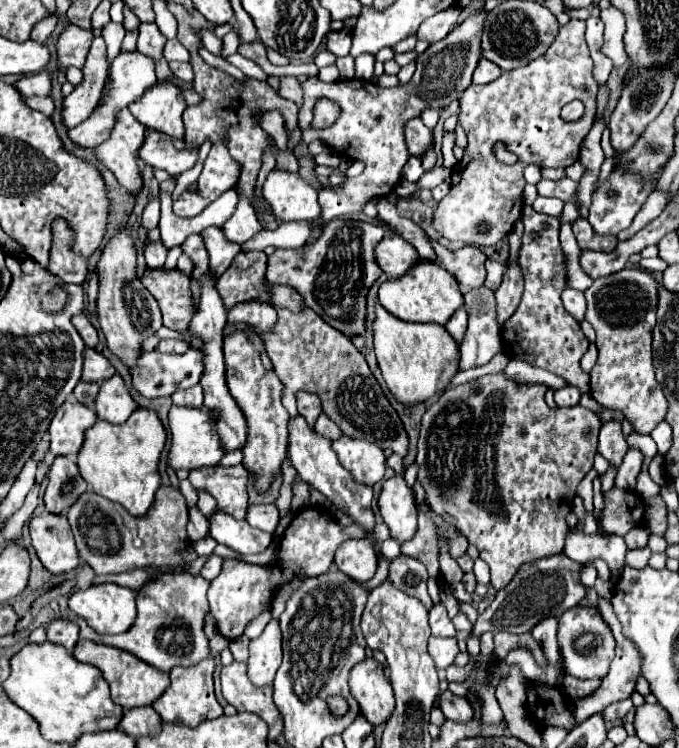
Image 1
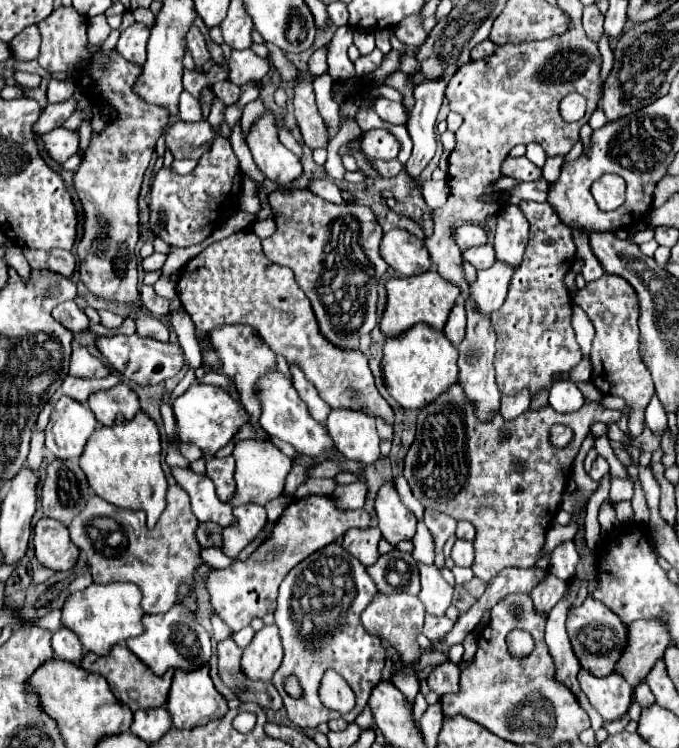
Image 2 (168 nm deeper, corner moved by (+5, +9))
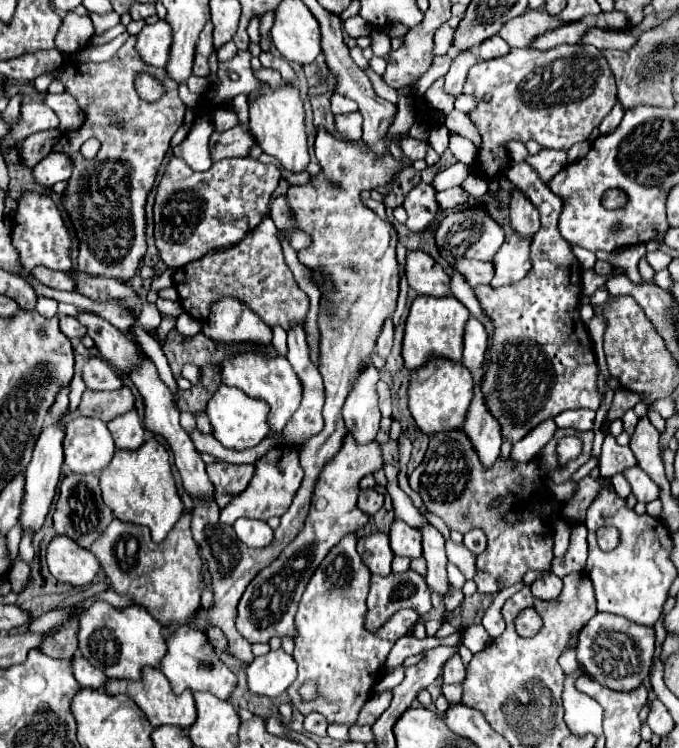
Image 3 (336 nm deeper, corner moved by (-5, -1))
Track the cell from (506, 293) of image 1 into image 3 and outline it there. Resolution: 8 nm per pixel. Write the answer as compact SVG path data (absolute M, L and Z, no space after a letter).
M514 191L510 199L510 225L514 233L522 239L532 239L540 229L540 217L536 207L522 195L522 191Z

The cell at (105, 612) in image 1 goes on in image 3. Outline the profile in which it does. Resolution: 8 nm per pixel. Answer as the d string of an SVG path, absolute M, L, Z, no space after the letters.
M96 601L80 615L80 629L78 629L78 651L94 663L94 667L102 669L110 679L140 679L142 667L158 667L162 655L166 653L166 641L162 635L162 625L146 611L142 605L130 607L112 607L106 601Z

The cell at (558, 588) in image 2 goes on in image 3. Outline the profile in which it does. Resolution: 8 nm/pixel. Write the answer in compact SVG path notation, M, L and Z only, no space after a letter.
M548 573L540 579L536 579L530 585L530 589L532 589L532 595L542 599L542 601L556 601L562 593L562 579L556 577L554 573Z

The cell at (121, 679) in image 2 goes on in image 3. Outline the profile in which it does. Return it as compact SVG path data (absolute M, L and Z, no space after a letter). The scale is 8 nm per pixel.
M144 667L142 669L142 677L138 681L130 681L130 679L108 679L106 685L104 685L104 691L108 695L128 695L142 711L144 715L148 717L150 725L152 727L160 727L160 725L176 725L176 727L182 727L182 729L188 729L190 723L194 721L194 697L192 697L192 691L186 689L182 695L176 695L172 689L170 689L170 683L168 679L162 675L160 669L156 667Z

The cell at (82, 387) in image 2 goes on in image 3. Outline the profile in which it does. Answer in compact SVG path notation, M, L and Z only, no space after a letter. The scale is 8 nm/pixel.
M128 387L118 391L90 391L86 389L80 401L80 415L98 417L102 421L110 421L116 415L122 415L134 407L134 395Z

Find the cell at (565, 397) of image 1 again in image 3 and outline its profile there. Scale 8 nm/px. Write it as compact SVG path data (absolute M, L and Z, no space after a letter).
M568 409L568 411L562 411L558 417L554 417L558 427L574 427L580 431L592 429L594 419L596 419L596 411L592 409Z

